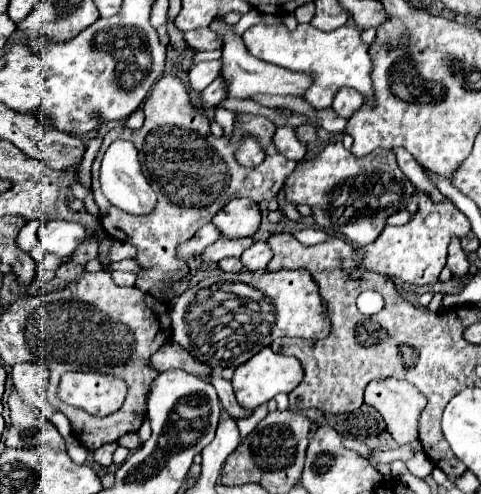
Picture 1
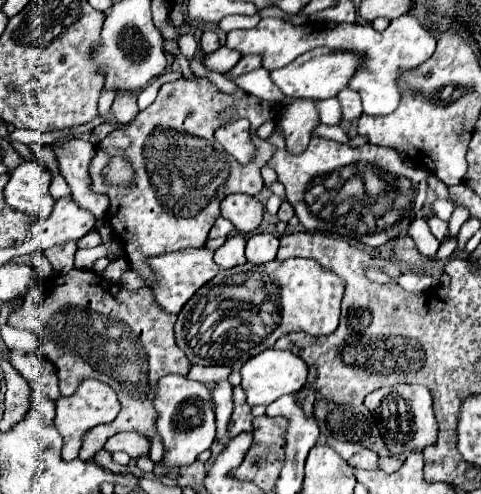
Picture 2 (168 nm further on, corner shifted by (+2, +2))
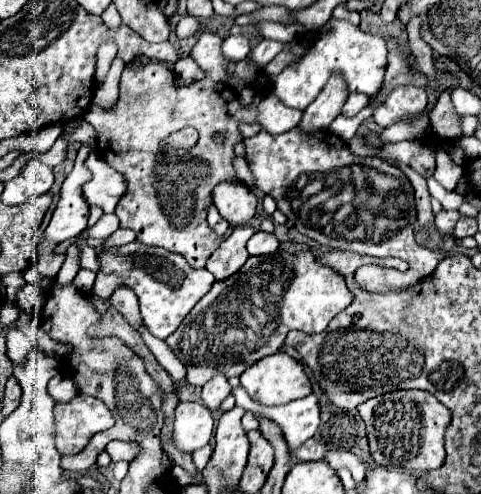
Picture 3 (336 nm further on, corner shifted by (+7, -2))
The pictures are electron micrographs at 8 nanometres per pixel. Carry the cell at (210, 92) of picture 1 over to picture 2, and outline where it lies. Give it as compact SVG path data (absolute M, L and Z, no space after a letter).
M242 56L240 58L240 62L232 68L232 70L228 70L224 76L228 78L228 80L234 80L234 78L238 78L238 76L242 76L242 74L248 74L250 70L256 70L256 68L260 68L260 58L258 56Z

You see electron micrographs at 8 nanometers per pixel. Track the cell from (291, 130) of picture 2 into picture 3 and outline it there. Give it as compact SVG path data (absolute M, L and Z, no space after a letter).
M335 74L327 80L325 88L319 92L313 104L307 106L303 112L303 120L299 124L301 130L313 132L313 130L325 130L331 126L331 122L341 114L341 108L349 96L345 80Z

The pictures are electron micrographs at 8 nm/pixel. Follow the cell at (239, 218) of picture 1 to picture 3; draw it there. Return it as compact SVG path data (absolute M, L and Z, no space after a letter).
M231 180L217 184L213 190L213 204L231 226L241 226L255 216L257 198L247 184Z

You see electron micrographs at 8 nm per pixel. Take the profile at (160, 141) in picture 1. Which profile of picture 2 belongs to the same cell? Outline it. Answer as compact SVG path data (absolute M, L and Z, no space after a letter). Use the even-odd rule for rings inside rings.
M180 78L162 84L156 100L146 110L140 110L126 128L112 130L96 146L96 154L90 162L92 190L110 198L104 220L108 222L112 236L124 246L130 268L142 276L148 288L158 280L158 276L150 272L150 266L146 266L150 256L184 248L202 248L214 220L220 216L220 202L228 194L258 196L264 188L260 168L274 156L274 146L266 140L258 140L256 160L246 166L238 164L214 138L216 128L222 124L218 112L228 106L236 108L236 118L246 118L252 126L264 124L280 110L278 104L264 102L242 90L234 96L224 94L208 78ZM118 152L124 152L136 170L134 188L120 190L106 186L100 176L104 164Z

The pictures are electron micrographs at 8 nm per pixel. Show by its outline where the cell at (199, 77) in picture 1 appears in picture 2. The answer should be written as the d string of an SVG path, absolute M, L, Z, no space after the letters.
M220 46L216 52L210 52L210 56L204 56L202 58L202 66L206 70L212 70L212 72L220 72L222 74L222 72L234 68L240 58L242 58L240 52L234 52L228 46Z

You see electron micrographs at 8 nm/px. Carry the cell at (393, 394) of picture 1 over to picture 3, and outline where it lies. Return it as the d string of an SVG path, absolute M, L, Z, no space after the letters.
M395 390L359 404L359 414L367 426L371 456L377 464L429 472L445 462L443 436L451 412L433 394L425 390Z

